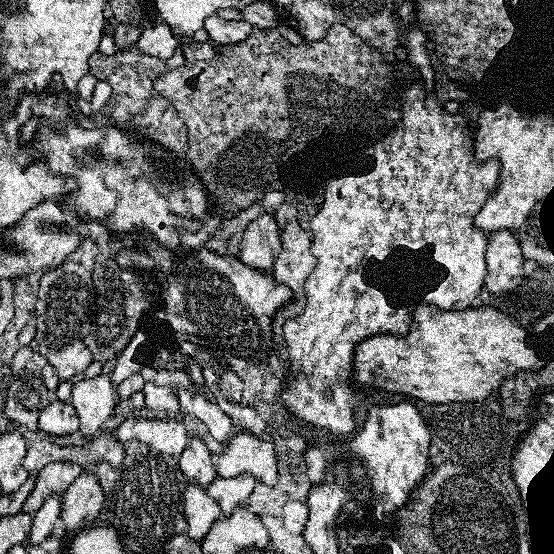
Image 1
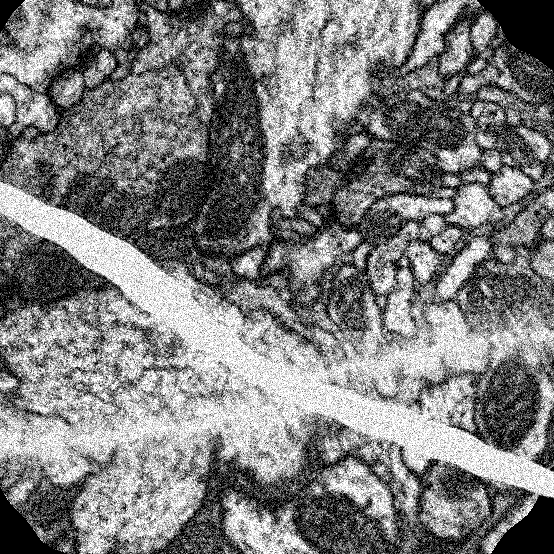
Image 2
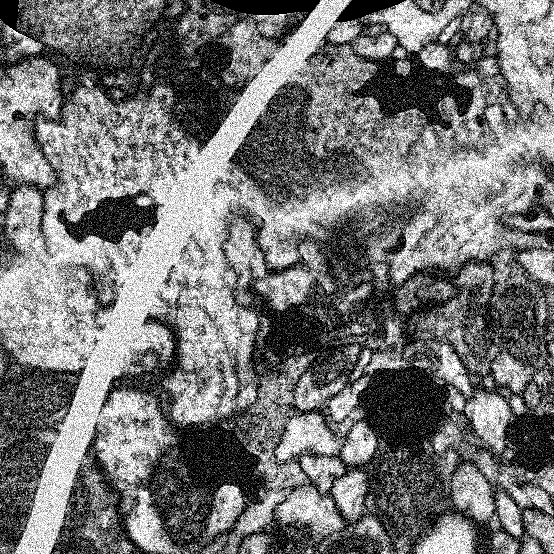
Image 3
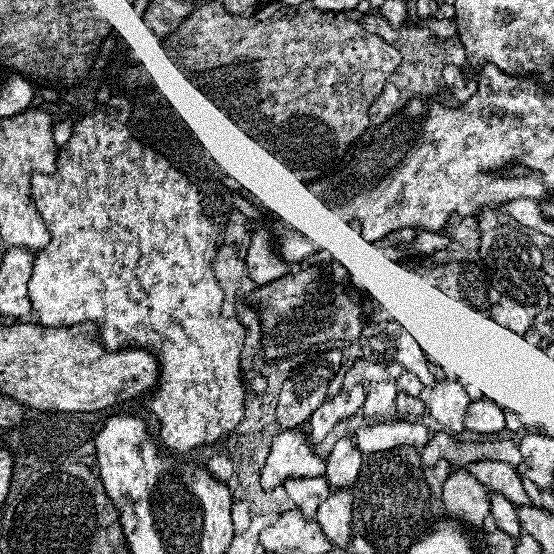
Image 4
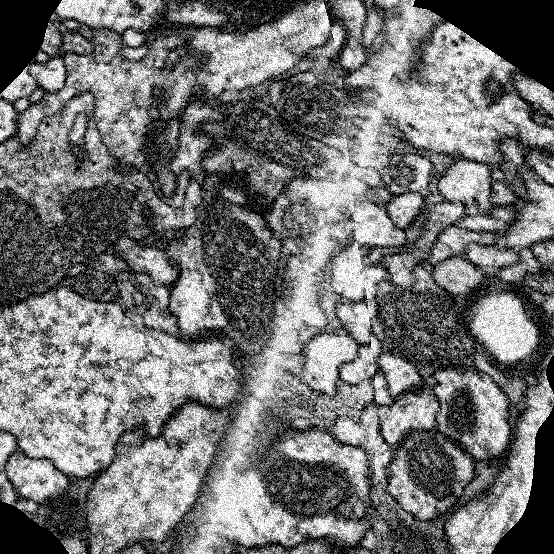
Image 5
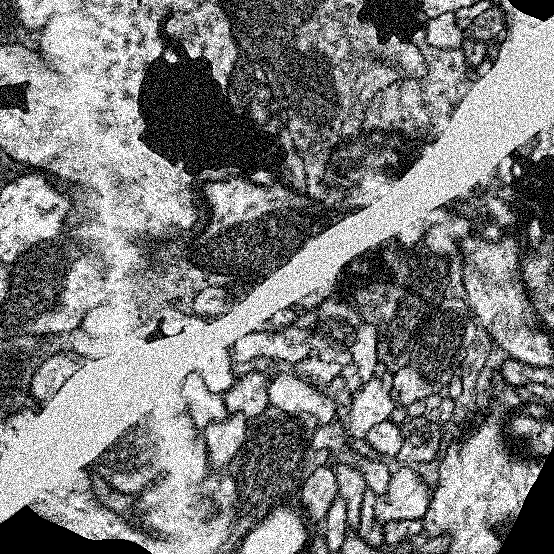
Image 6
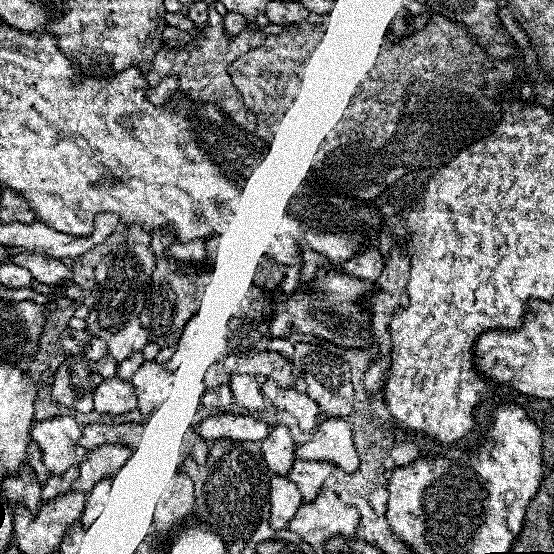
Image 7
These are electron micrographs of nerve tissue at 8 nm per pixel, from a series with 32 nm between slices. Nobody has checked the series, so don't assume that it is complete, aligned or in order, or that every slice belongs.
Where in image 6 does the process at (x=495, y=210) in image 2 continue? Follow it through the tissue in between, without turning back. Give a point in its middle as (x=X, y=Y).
(x=370, y=407)

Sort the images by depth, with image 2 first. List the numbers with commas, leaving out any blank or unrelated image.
2, 7, 4, 3, 1, 6, 5

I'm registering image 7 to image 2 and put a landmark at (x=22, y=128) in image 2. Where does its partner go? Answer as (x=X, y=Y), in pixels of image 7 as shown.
(x=421, y=12)

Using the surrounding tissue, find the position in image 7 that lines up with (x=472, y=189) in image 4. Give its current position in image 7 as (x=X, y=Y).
(x=150, y=197)

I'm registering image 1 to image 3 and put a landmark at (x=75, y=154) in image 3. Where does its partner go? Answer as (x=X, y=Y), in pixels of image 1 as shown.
(x=456, y=199)

